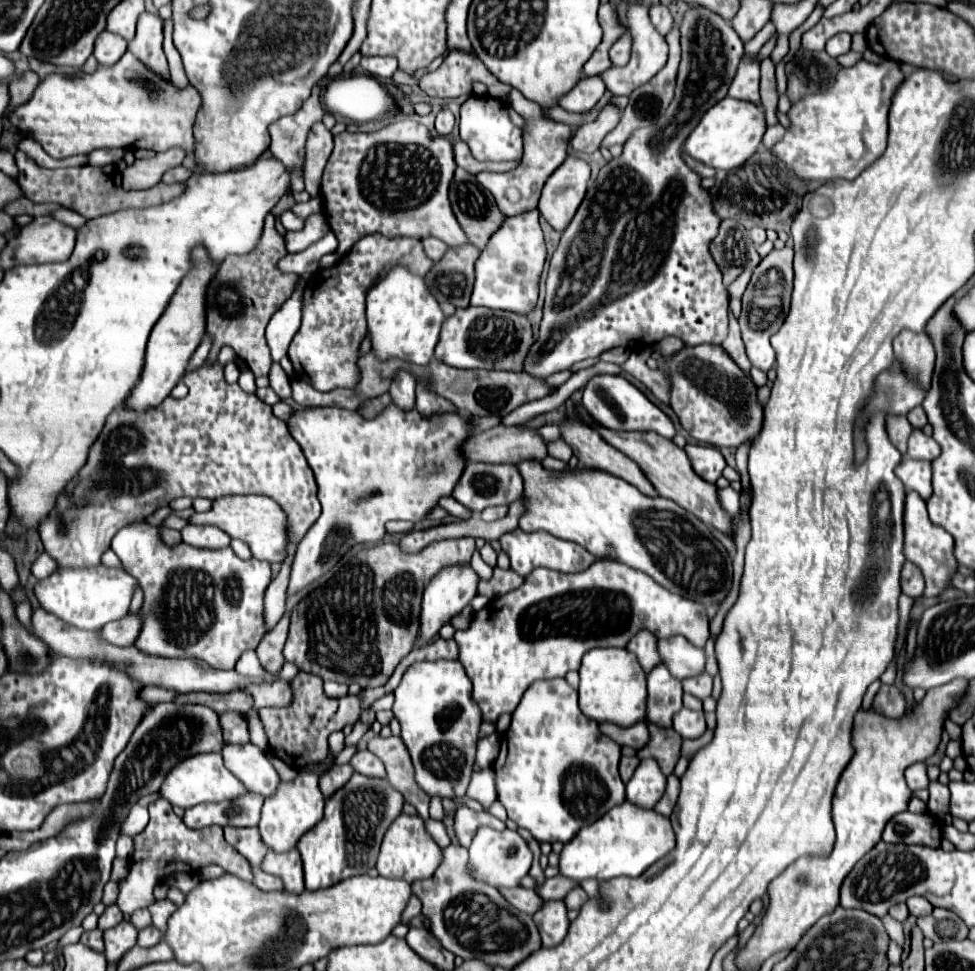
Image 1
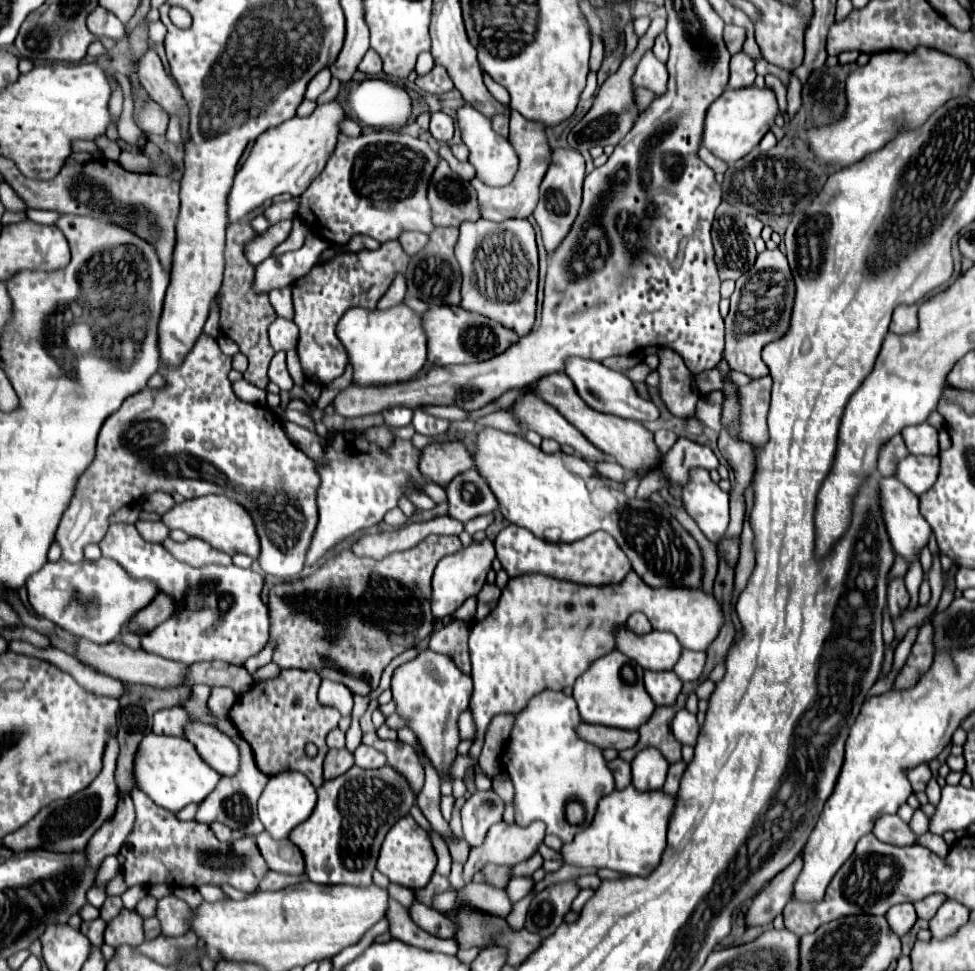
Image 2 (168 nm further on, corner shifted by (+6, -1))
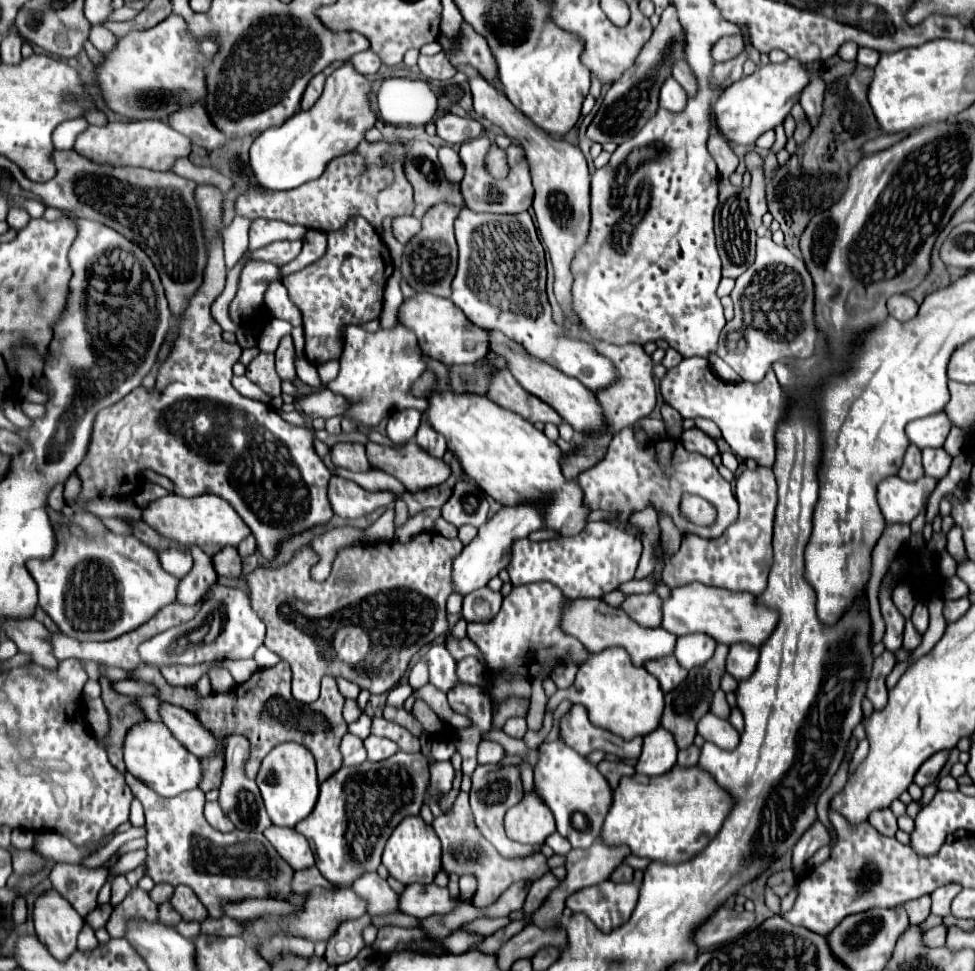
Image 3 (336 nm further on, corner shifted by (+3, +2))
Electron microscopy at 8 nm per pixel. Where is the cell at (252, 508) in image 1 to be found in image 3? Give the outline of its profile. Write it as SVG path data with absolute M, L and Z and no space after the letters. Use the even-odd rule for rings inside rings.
M169 493L161 499L151 501L147 507L143 507L141 519L151 529L155 529L161 537L171 539L185 547L197 545L207 555L215 555L227 545L239 545L251 533L251 529L243 523L243 519L235 513L235 509L217 495L199 495L193 499L187 499L187 497Z

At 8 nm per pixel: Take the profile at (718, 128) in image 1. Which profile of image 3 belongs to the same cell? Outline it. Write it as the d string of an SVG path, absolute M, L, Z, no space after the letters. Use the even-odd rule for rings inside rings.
M791 57L783 63L761 65L753 75L743 77L741 81L727 87L713 105L721 135L733 145L753 145L759 135L775 129L785 121L791 107L799 101L799 93L807 81L811 81L811 73L801 61L795 61Z

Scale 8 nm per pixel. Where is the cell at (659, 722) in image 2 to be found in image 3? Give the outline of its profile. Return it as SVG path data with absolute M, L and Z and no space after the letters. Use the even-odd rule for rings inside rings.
M717 647L715 655L711 657L711 661L707 661L707 665L701 665L699 669L691 669L687 679L683 681L683 685L679 685L677 689L673 689L671 693L665 695L665 713L661 719L661 727L665 727L667 731L671 731L675 735L679 749L687 749L693 743L695 733L697 733L697 723L711 707L711 699L713 699L715 691L719 689L719 681L725 673L727 651L729 651L727 647Z

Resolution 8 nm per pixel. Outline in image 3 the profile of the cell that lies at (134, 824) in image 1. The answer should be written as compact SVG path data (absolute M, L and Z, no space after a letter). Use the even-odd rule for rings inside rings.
M57 863L51 869L49 879L53 887L63 893L63 897L77 909L77 913L81 917L87 917L87 913L91 913L97 905L99 889L107 881L107 869L87 869L81 865Z

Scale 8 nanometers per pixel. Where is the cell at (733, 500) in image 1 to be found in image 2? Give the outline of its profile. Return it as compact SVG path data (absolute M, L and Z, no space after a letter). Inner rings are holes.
M696 468L692 470L692 482L682 490L682 500L706 538L718 542L728 528L728 494L712 482L706 470Z

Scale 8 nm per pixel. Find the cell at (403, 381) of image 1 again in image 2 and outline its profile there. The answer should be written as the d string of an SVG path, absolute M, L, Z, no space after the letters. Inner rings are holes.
M394 406L394 408L388 408L382 412L384 416L384 422L394 426L394 428L400 428L400 426L406 426L412 422L412 408L406 408L406 406Z

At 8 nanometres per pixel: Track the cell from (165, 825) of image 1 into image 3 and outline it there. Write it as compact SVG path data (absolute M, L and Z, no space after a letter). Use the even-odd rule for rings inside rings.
M125 773L125 781L133 795L145 807L145 827L147 827L147 875L155 883L189 885L201 903L207 907L209 919L221 919L225 903L237 903L249 897L267 899L269 895L285 901L291 889L293 869L275 853L271 843L263 833L231 831L221 833L213 829L203 817L205 793L201 789L181 793L179 797L159 797L153 789L143 785L131 773Z

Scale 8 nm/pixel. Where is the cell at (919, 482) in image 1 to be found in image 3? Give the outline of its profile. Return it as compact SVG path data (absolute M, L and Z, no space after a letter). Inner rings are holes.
M943 447L923 449L923 467L925 467L925 475L941 479L947 475L951 467L951 455Z

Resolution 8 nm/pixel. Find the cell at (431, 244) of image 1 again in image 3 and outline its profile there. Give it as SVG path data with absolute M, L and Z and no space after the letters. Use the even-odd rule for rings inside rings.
M413 215L395 217L395 219L393 219L393 227L391 227L393 237L395 237L401 245L405 245L419 229L421 229L421 221L419 221L417 217L413 217Z

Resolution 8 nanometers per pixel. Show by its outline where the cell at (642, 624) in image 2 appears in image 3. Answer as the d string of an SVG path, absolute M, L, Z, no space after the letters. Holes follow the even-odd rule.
M655 593L627 595L623 599L621 609L643 627L659 627L661 625L661 599Z

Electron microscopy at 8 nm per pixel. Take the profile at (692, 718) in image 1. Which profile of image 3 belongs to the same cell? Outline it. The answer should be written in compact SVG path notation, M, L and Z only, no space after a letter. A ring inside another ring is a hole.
M707 713L697 723L697 731L699 731L699 735L705 737L705 741L711 741L721 749L731 751L731 749L735 749L739 745L739 733L735 731L735 727L729 721L719 719L713 713Z

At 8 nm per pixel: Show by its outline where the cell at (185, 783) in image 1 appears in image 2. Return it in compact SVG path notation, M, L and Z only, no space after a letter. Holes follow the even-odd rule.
M146 734L144 740L140 742L140 748L134 758L134 770L136 770L136 780L142 792L146 792L158 806L178 812L188 804L198 804L202 802L220 782L220 774L216 774L192 748L188 740L182 738L170 738L170 736L156 736L156 734Z

